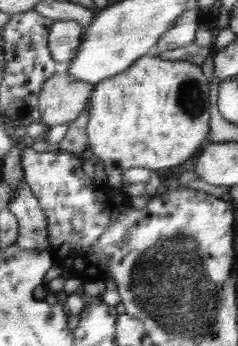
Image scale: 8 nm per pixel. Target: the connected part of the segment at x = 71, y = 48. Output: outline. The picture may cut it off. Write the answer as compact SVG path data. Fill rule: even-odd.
M75 20L53 21L49 30L48 47L59 70L67 71L67 66L76 57L82 34L82 25Z

